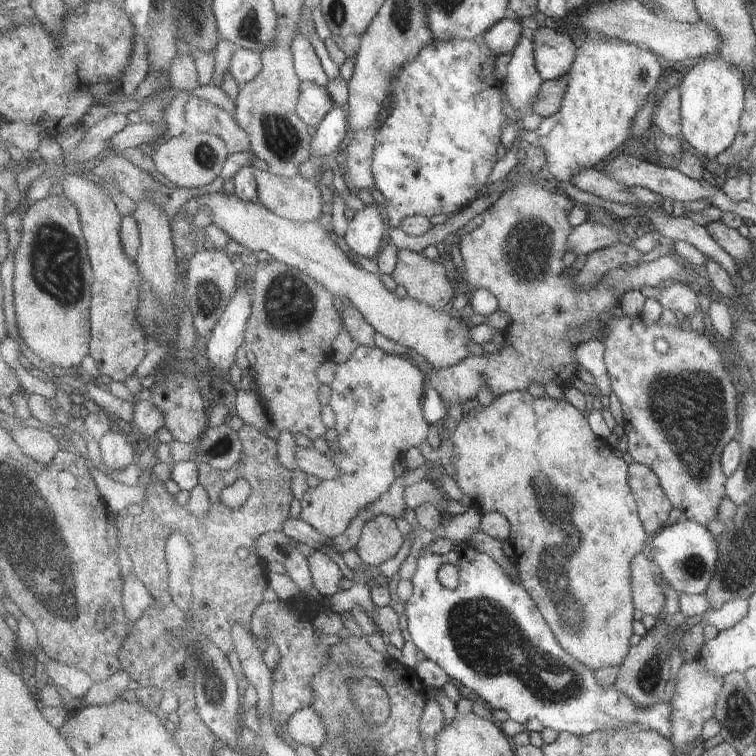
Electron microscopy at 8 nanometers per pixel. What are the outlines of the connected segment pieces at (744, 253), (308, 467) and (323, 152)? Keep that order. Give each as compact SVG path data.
M711 222L704 226L711 239L738 265L753 262L754 253L751 252L749 238L739 236L735 229L728 228L721 222Z
M295 444L295 456L297 456L297 464L303 473L313 475L319 480L333 480L339 476L337 466L333 466L329 454L325 454L320 449L311 447L303 447Z
M338 105L325 116L311 144L312 159L333 156L333 152L339 150L339 144L347 138L348 120L348 112Z

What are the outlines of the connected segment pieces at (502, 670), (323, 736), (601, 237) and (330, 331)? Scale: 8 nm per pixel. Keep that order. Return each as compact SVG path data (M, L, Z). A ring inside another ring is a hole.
M456 543L453 550L440 556L425 552L419 558L412 584L415 591L405 604L404 629L407 638L426 659L439 664L453 680L471 689L491 708L505 711L510 719L523 725L531 735L535 732L541 734L547 728L553 728L560 734L569 732L583 736L601 728L617 730L641 726L641 730L655 730L657 734L663 734L663 738L669 738L670 715L673 713L669 703L659 702L643 708L616 685L611 688L602 686L595 678L595 670L583 666L577 658L571 658L571 654L563 650L522 582L511 578L507 570L489 554L481 553L466 543ZM449 563L457 567L460 575L459 584L454 589L443 586L437 576L439 568Z
M311 707L293 714L287 720L285 731L288 739L295 746L311 746L317 750L321 749L323 742L327 741L327 724Z
M588 222L577 226L571 232L570 241L567 242L567 252L575 257L589 255L595 250L615 246L621 240L619 232L601 222Z
M276 259L257 264L253 287L253 312L246 329L244 348L256 357L251 371L259 384L257 394L269 410L271 418L275 420L280 434L283 430L291 430L293 434L302 434L309 441L325 439L327 426L321 418L323 404L319 400L319 388L323 384L320 371L332 359L331 344L341 334L342 319L343 313L337 299L309 274Z

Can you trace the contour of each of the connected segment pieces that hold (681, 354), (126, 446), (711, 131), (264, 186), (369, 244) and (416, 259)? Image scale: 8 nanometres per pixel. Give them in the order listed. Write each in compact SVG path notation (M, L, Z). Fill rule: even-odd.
M619 314L606 324L601 342L605 344L605 364L612 390L621 400L628 452L634 462L649 466L657 474L663 494L672 508L682 512L682 518L707 526L707 522L717 518L717 506L726 495L727 477L721 470L722 451L738 432L738 395L729 376L725 376L717 350L703 332L689 329L682 318L673 316L663 316L657 322L644 322L642 317ZM659 338L669 345L665 354L655 348Z
M110 430L100 441L101 462L107 470L121 470L131 463L136 463L132 441L120 430Z
M708 56L685 72L679 90L680 138L707 165L733 143L743 110L744 79L723 58Z
M255 170L255 178L259 199L278 216L307 223L318 221L327 211L318 184L303 176L279 177L269 171Z
M366 206L356 212L348 224L345 240L353 253L375 260L381 254L385 222L379 212L381 206Z
M401 250L399 262L392 274L395 283L406 289L408 296L443 310L448 300L460 289L453 289L442 264L429 260L425 254Z

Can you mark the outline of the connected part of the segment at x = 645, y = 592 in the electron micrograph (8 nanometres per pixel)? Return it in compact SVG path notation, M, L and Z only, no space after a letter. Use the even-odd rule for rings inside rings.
M638 553L631 562L631 584L634 604L644 615L656 617L663 612L664 593L655 580L655 563L645 554Z

